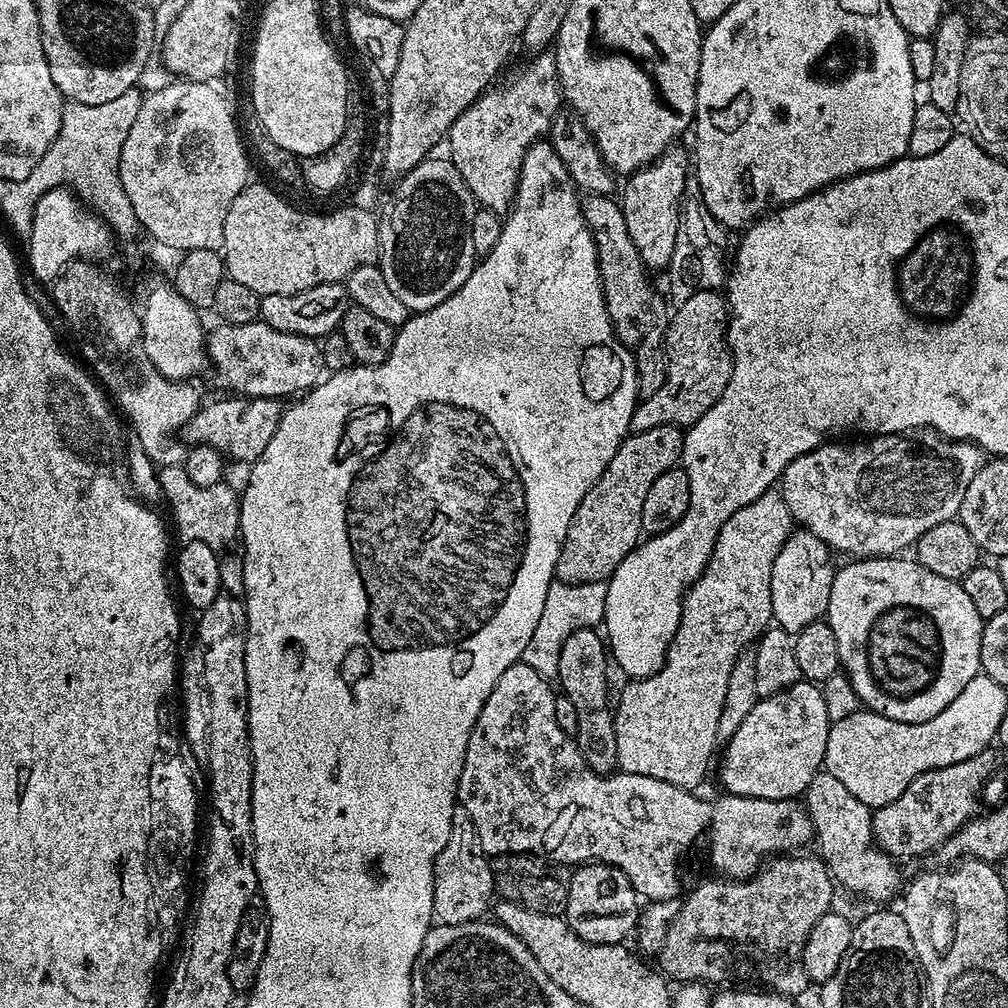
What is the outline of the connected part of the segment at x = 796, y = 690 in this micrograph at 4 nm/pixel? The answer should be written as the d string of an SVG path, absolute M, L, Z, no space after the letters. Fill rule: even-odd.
M797 682L776 696L763 697L723 745L724 761L720 764L723 791L767 800L803 797L814 774L824 768L829 727L824 693L815 683Z

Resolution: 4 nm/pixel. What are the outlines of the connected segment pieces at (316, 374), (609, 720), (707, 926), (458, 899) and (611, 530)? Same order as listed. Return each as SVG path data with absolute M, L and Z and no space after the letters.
M261 319L248 325L221 323L219 327L207 333L206 356L211 367L216 367L217 378L232 391L229 393L244 398L295 397L315 388L325 375L319 343L311 336L274 330L274 326L266 326Z
M596 628L574 630L566 642L562 642L562 654L558 654L558 670L555 679L560 680L559 691L574 702L574 710L578 710L578 730L575 742L588 768L600 776L610 776L618 768L618 738L616 737L616 717L614 704L608 701L608 664L610 668L610 653L606 647L606 640Z
M781 854L771 862L765 863L759 873L748 880L725 880L711 878L704 880L688 897L683 897L677 907L676 916L666 934L666 942L662 942L662 950L658 953L659 967L665 977L676 982L689 980L737 980L737 985L749 985L760 990L776 993L778 996L800 998L810 981L806 974L806 966L800 959L806 946L806 938L810 930L814 930L814 922L822 918L832 907L832 888L834 881L828 867L819 855Z
M457 806L452 819L450 838L442 854L438 854L434 862L433 917L441 924L461 924L478 920L485 915L487 908L489 911L493 900L492 861L478 842L478 834L474 830L474 822L470 822L470 814L466 814L464 808Z
M672 424L654 426L654 430L632 432L624 437L614 458L602 470L598 482L590 486L586 498L574 510L566 542L562 542L555 579L562 584L589 584L607 581L618 562L641 543L642 501L658 474L677 467L684 454L684 432Z

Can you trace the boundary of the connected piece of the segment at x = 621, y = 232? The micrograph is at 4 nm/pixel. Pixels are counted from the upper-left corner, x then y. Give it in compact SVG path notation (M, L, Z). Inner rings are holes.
M588 194L583 197L582 211L592 241L596 244L600 285L604 291L612 329L636 359L636 387L639 395L649 396L657 392L664 381L664 335L670 319L669 305L665 297L660 297L655 286L648 281L649 269L644 267L630 238L630 230L626 230L626 218L619 203L612 196Z

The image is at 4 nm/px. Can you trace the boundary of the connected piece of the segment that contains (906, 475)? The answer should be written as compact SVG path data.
M932 430L925 431L921 436L924 437L921 438L920 444L914 445L913 448L908 448L907 442L904 441L907 439L900 434L891 436L877 435L872 439L860 438L857 444L831 444L832 442L825 442L819 444L814 450L794 458L794 462L790 462L790 466L786 466L786 470L781 474L778 481L778 490L790 510L793 521L803 529L815 534L818 538L822 538L822 542L828 545L833 553L849 552L849 557L852 558L892 558L897 554L903 553L900 552L903 548L911 549L915 545L916 540L922 534L926 534L926 530L930 530L930 526L938 526L938 522L946 522L957 515L959 506L962 504L962 498L965 497L966 486L973 481L974 474L977 474L979 468L986 461L986 456L982 449L969 441L941 438Z

